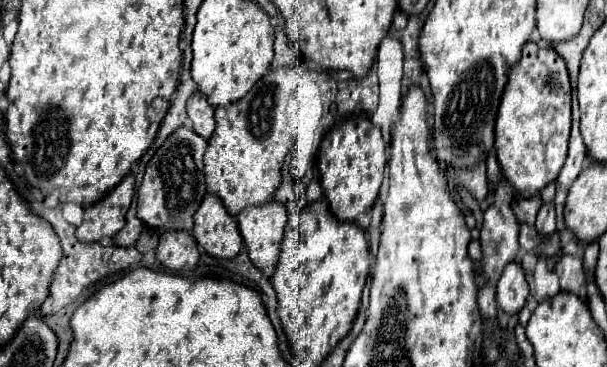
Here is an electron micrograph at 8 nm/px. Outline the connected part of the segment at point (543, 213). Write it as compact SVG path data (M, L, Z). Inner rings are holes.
M545 202L539 208L535 226L541 234L553 234L555 232L555 202Z

